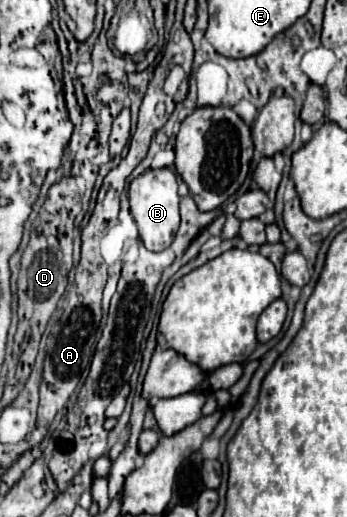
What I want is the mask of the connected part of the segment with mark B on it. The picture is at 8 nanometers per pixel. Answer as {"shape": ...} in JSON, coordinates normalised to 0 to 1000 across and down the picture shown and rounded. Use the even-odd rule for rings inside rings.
{"shape":[[[484,323],[427,327],[421,335],[409,335],[403,342],[392,342],[375,354],[369,385],[375,385],[380,420],[398,435],[398,447],[403,447],[415,474],[432,485],[478,482],[496,470],[501,451],[513,447],[513,435],[519,435],[519,412],[513,412],[519,377],[513,377],[513,350],[507,350],[501,331]]]}

